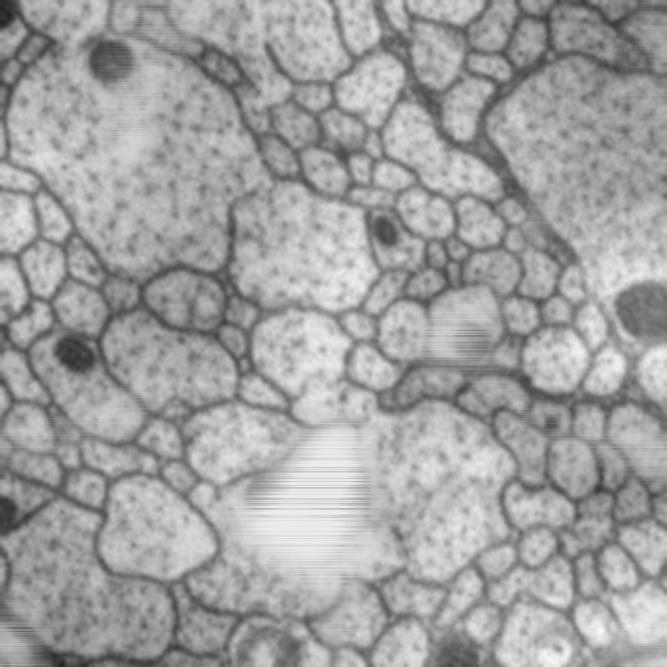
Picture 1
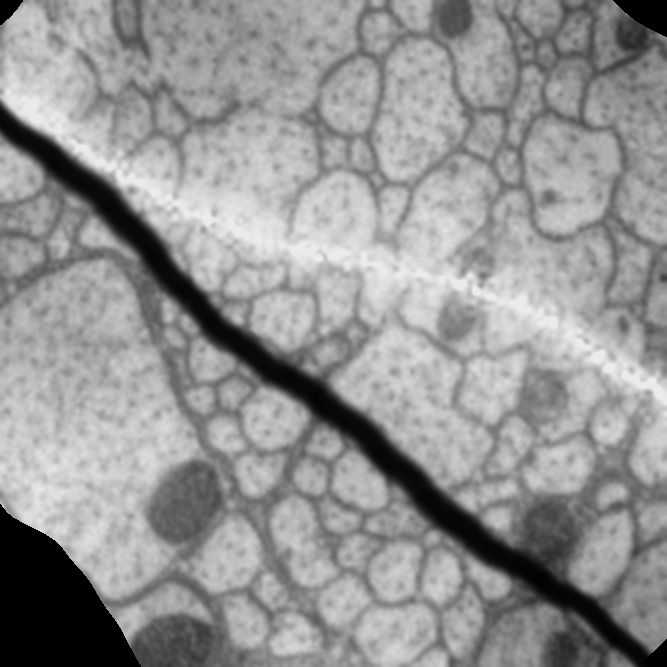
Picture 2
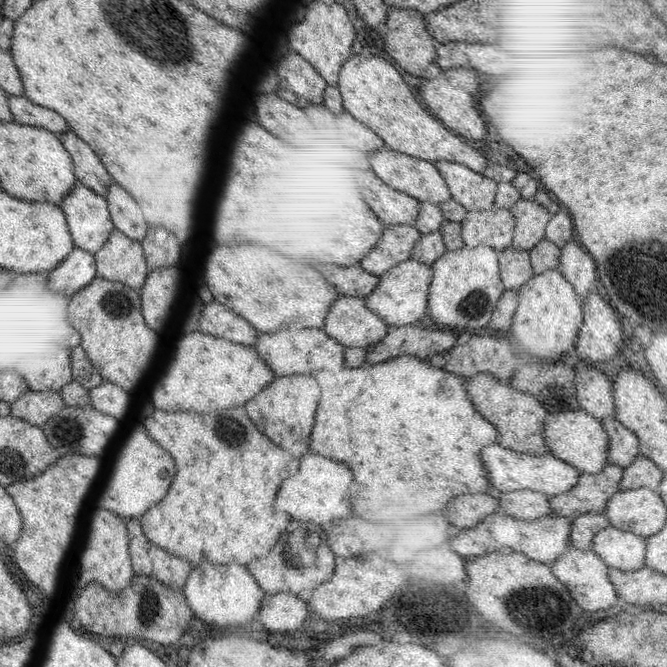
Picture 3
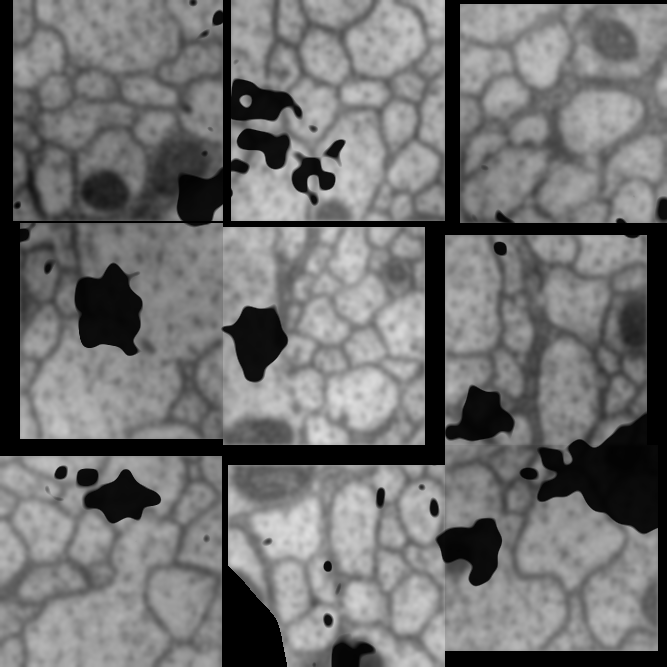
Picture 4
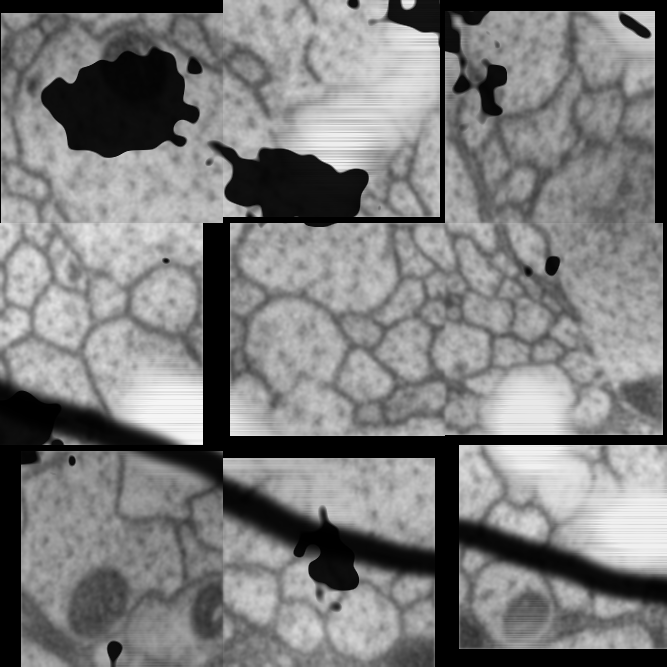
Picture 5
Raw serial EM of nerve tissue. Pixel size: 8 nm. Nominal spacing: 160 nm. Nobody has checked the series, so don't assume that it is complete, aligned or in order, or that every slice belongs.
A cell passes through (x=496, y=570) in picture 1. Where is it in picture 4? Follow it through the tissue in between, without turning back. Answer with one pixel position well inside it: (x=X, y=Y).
(x=94, y=85)

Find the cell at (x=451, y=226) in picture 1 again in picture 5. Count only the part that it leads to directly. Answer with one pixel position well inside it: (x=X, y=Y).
(x=436, y=240)

